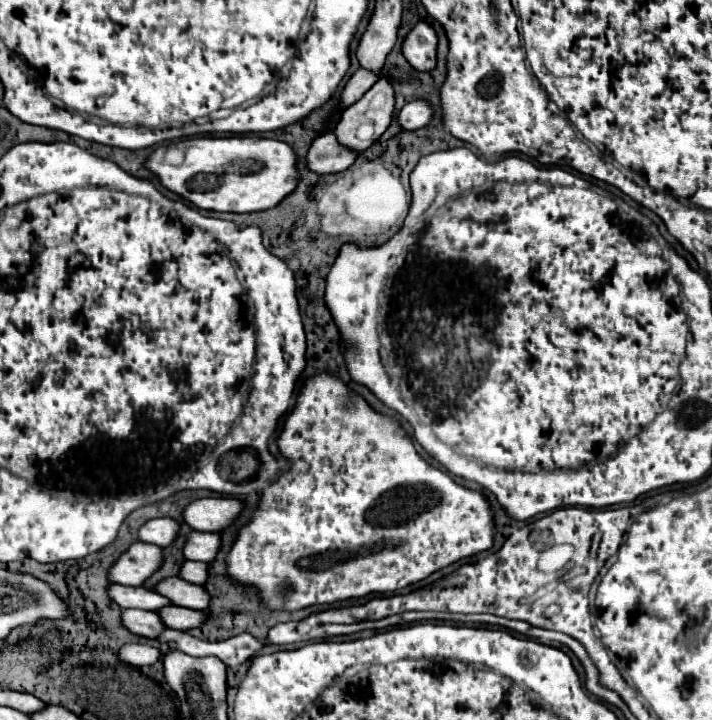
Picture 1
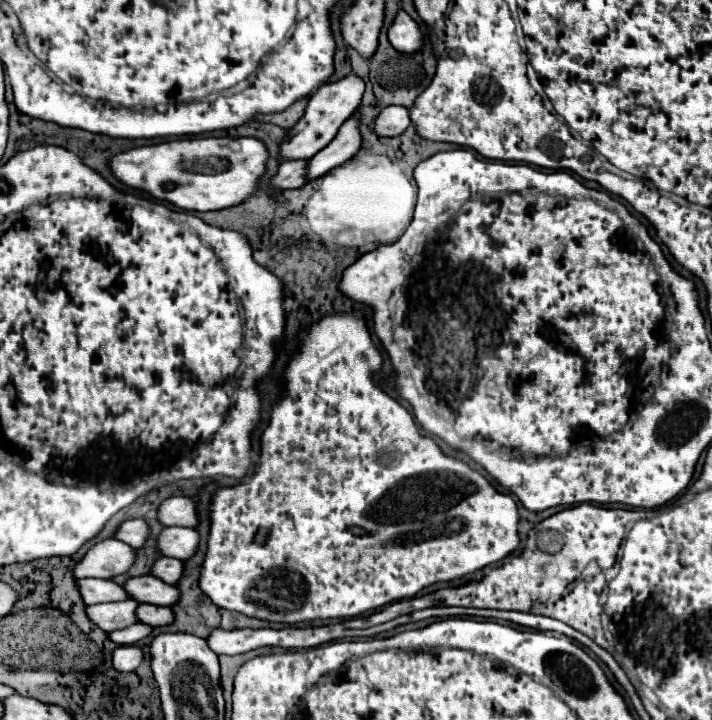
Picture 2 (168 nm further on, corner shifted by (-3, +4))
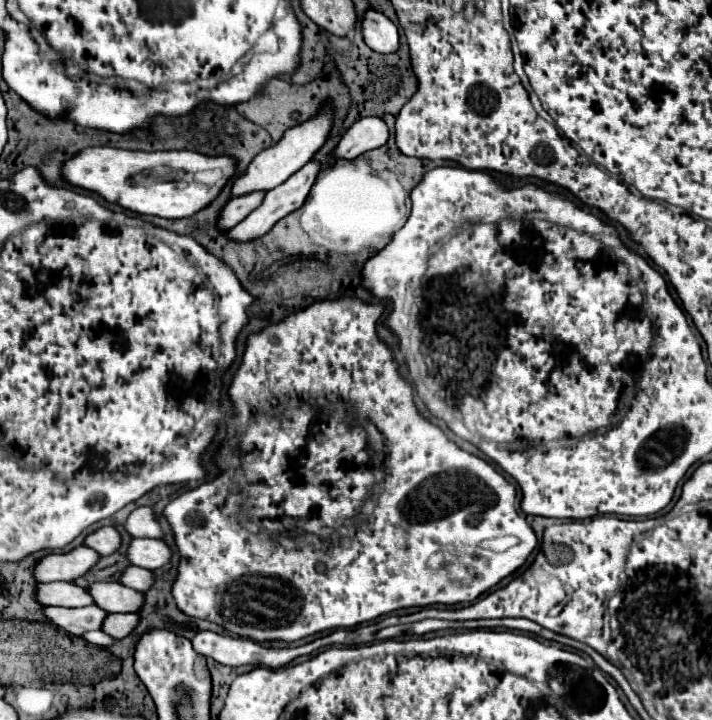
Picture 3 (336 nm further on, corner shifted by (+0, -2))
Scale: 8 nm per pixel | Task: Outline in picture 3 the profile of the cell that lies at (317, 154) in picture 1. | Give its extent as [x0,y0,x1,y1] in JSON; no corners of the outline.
[217,192,265,230]

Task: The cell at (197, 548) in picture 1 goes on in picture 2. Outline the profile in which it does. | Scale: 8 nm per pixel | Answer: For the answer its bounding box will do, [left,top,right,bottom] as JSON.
[158,528,200,560]

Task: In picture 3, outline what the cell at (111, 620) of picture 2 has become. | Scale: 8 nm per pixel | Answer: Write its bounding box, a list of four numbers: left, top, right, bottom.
[43,606,107,636]

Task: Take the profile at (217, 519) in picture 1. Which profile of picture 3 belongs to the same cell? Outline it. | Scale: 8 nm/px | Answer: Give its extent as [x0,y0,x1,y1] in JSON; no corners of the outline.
[125,506,161,538]

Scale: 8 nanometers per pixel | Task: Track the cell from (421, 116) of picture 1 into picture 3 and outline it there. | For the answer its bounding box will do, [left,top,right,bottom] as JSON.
[331,116,389,160]

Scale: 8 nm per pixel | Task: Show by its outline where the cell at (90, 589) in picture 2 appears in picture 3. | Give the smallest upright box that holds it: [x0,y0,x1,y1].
[35,582,93,608]

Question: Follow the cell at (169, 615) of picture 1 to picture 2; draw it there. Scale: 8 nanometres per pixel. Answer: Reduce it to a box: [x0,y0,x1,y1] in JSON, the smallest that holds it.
[136,604,172,626]

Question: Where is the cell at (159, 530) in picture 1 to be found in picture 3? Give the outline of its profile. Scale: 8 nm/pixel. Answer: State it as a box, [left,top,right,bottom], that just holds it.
[83,526,121,556]

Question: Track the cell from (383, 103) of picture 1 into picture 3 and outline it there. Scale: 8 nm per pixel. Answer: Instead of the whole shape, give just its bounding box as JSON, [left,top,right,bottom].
[229,160,321,242]

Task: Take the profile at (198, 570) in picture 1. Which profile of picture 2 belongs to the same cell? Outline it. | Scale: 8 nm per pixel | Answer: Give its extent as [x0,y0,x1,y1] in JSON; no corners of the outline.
[150,556,184,584]

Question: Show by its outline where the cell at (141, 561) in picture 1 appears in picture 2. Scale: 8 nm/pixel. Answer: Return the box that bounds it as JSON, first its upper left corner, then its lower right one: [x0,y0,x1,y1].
[76,538,136,578]

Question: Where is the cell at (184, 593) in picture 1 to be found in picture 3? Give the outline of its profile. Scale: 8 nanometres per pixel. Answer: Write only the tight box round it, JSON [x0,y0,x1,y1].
[89,582,143,614]

